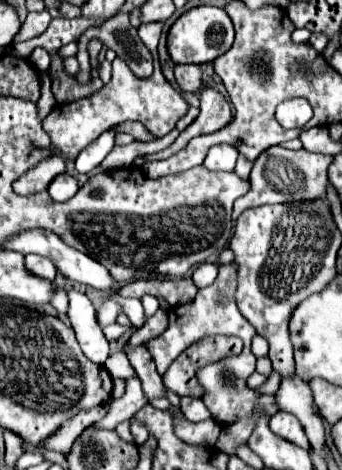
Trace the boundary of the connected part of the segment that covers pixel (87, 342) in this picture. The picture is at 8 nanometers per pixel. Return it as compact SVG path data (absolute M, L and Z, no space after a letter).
M67 291L67 297L69 297L67 317L77 333L77 341L85 357L97 365L103 365L105 359L109 357L109 343L95 319L93 303L81 291Z

